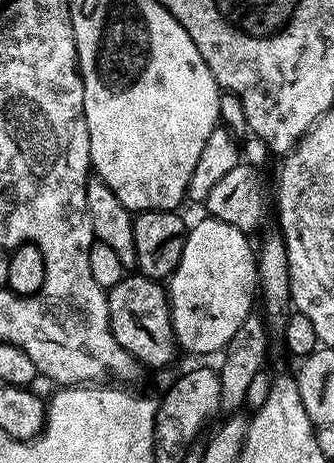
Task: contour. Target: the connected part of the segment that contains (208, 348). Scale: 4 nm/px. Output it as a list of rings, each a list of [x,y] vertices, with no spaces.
[[[211,217],[204,218],[203,223],[198,223],[187,230],[186,244],[184,245],[184,253],[180,257],[180,265],[176,265],[176,269],[171,273],[168,280],[168,298],[170,300],[170,316],[172,317],[172,325],[174,326],[174,337],[178,340],[179,348],[183,352],[191,351],[194,355],[210,355],[213,351],[221,352],[228,345],[228,341],[232,341],[232,333],[236,333],[236,329],[240,329],[240,325],[244,322],[244,317],[248,317],[252,313],[250,307],[256,303],[256,288],[258,287],[258,265],[256,262],[255,248],[250,248],[247,232],[241,231],[234,225],[222,220],[213,219]]]

